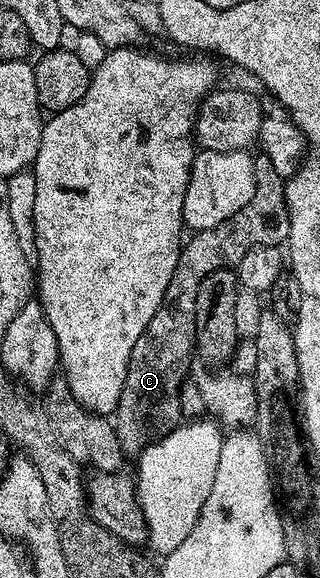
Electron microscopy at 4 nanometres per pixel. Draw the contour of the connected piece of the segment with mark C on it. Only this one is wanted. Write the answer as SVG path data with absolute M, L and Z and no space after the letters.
M263 154L253 156L253 165L255 166L255 182L257 189L251 198L251 202L247 202L247 206L243 206L243 210L239 210L239 214L235 214L231 218L227 218L227 222L223 222L219 226L211 226L202 232L193 232L192 235L184 241L181 253L179 254L179 262L175 266L175 274L171 274L171 282L167 282L167 294L163 294L163 302L159 306L159 310L155 310L155 318L151 318L151 322L147 322L147 330L143 330L143 334L139 334L139 342L135 342L135 350L131 350L131 358L127 366L127 378L123 382L123 394L119 398L119 406L115 413L115 427L117 437L121 443L121 448L127 454L140 454L149 444L162 437L165 433L169 433L173 428L182 423L179 396L180 388L187 380L187 373L190 371L191 363L189 364L189 355L192 357L195 352L197 342L197 295L199 294L199 286L203 282L203 278L207 278L207 274L211 274L220 268L236 269L237 264L242 260L252 248L258 246L281 246L288 241L289 238L289 211L287 210L287 198L285 197L285 182L286 177L279 174L279 170L275 170L275 166L271 166L271 158L267 158Z

